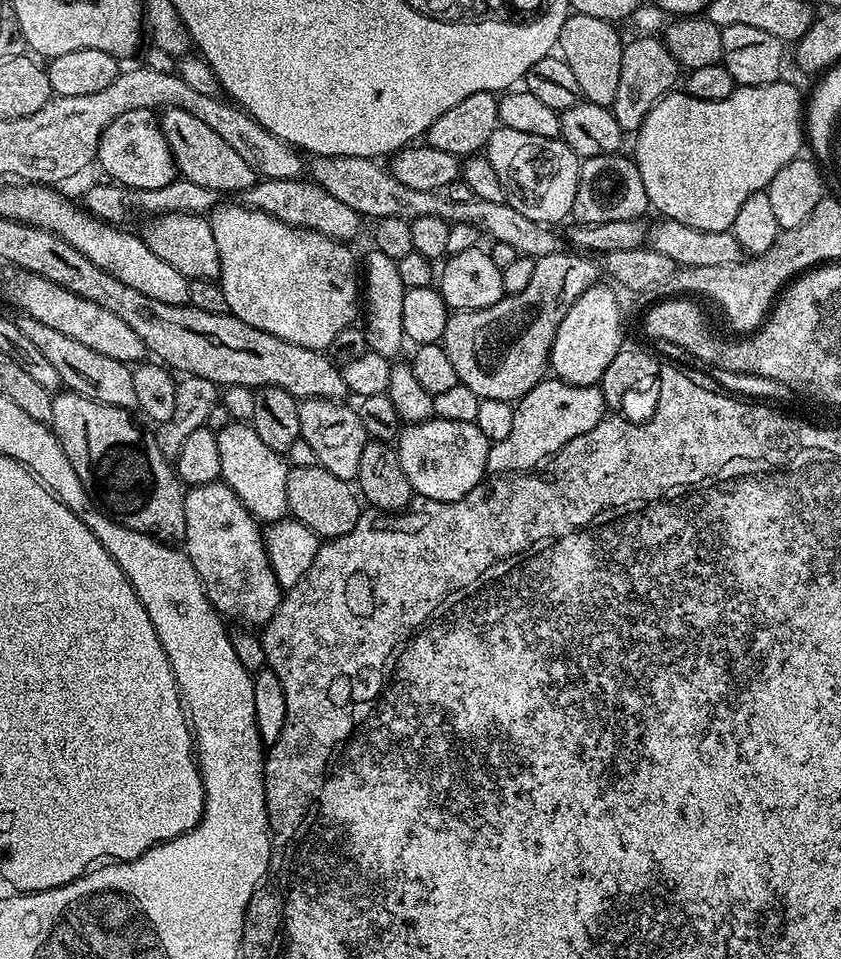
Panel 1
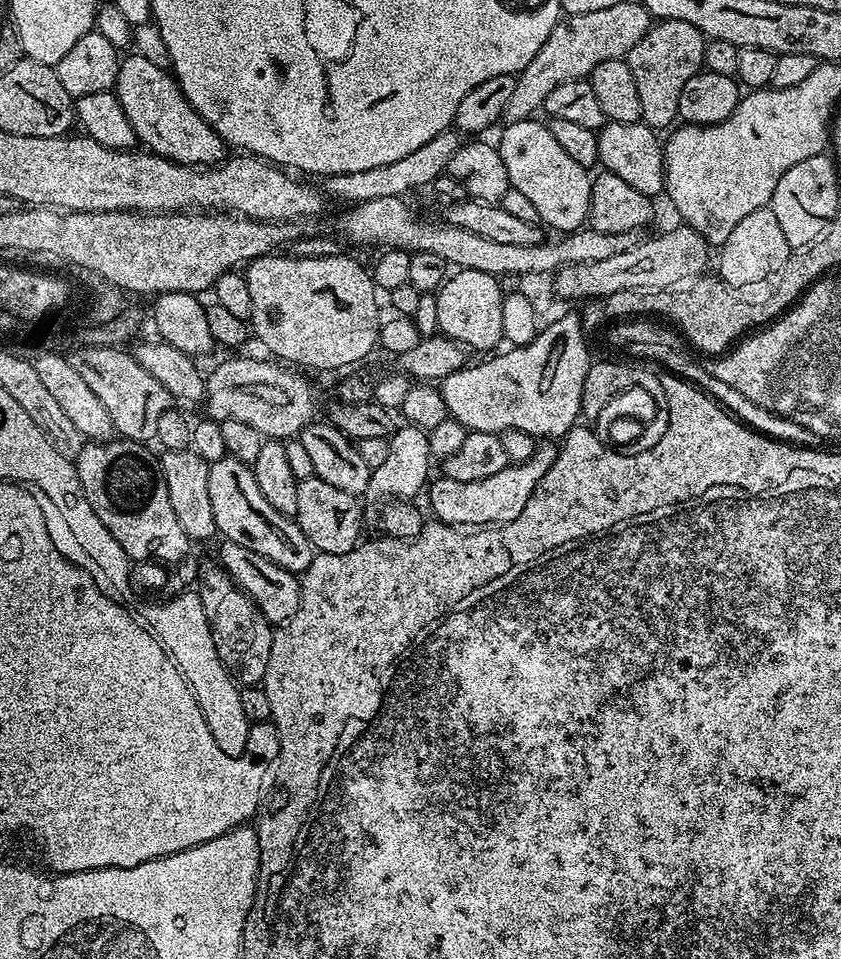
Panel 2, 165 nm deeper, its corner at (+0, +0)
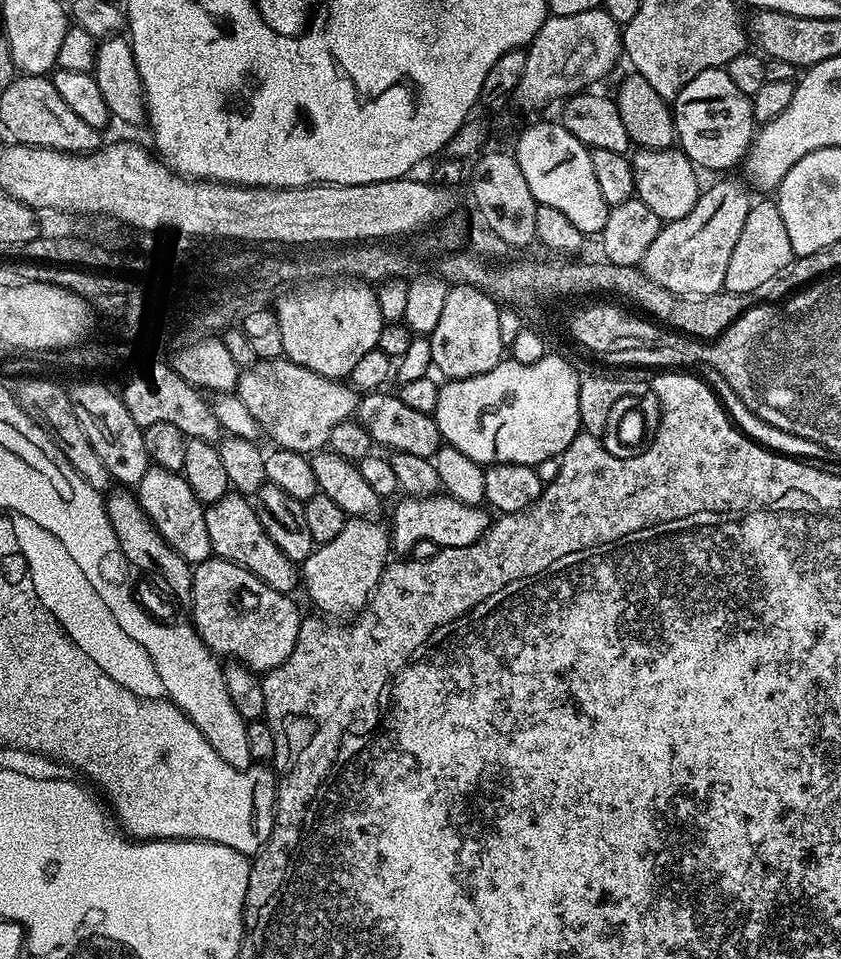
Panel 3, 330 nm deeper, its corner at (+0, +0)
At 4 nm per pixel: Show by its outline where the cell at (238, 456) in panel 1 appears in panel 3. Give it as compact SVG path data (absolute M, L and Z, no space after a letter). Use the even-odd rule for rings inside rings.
M229 494L218 504L210 504L205 507L206 530L210 534L210 546L213 553L219 559L229 560L262 578L266 586L270 586L279 592L295 593L295 588L301 583L302 576L297 565L274 542L270 542L270 534L260 521L260 515L256 513L253 501L247 496Z

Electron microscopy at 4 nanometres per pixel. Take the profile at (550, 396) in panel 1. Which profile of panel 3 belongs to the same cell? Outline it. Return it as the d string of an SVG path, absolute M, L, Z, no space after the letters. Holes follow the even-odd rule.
M447 494L404 496L396 502L396 509L392 512L392 524L390 523L390 544L400 554L411 553L412 547L419 540L429 540L446 548L470 546L484 536L490 523L490 516L483 512L483 507L458 502Z

